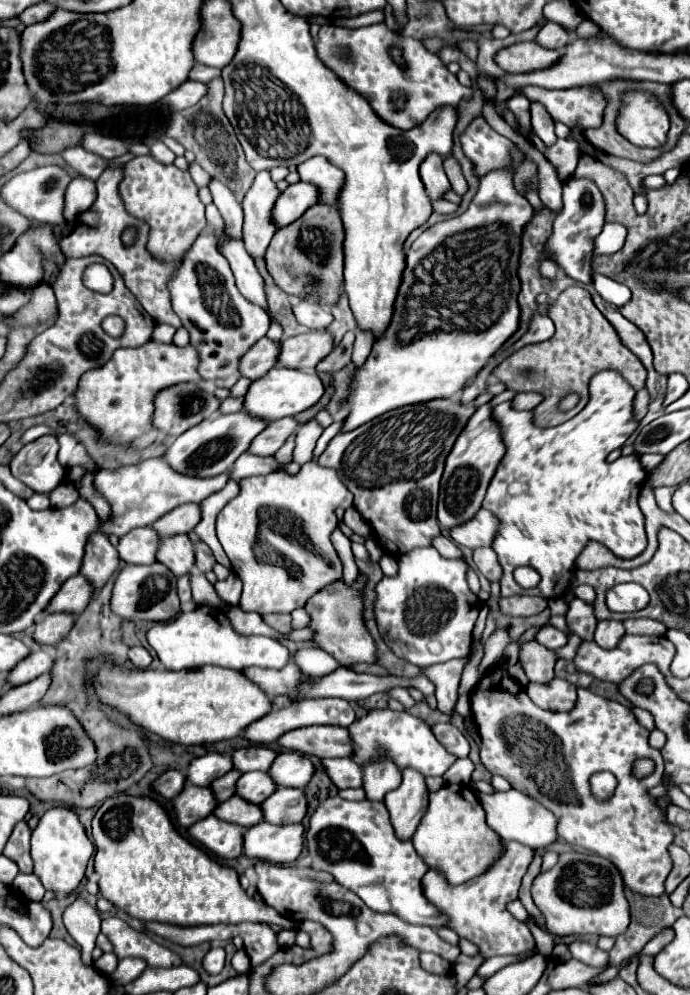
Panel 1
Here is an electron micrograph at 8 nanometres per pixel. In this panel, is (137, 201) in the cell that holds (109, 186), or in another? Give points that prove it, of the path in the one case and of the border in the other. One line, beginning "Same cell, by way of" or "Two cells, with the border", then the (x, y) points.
Two cells, with the border (124, 172), (124, 180), (120, 185), (120, 193), (122, 194), (124, 205), (126, 205), (126, 209), (133, 216), (136, 216), (139, 220), (144, 220)

